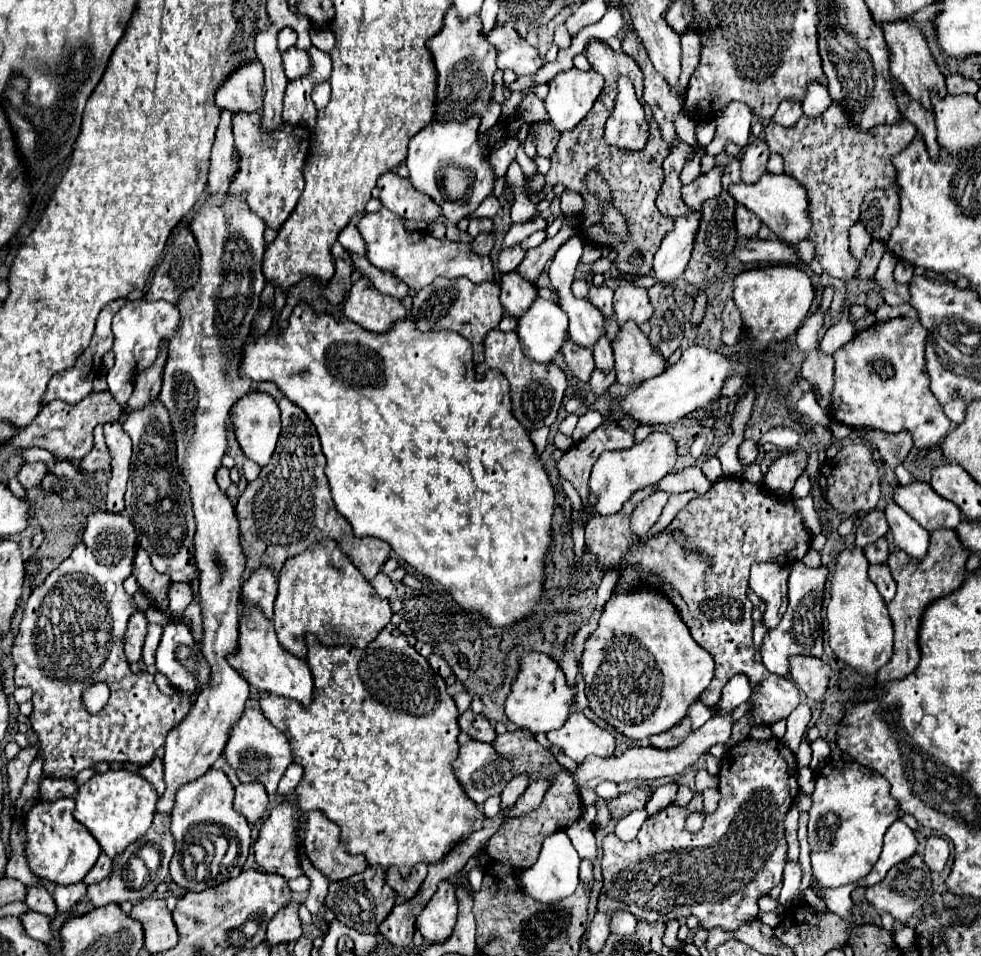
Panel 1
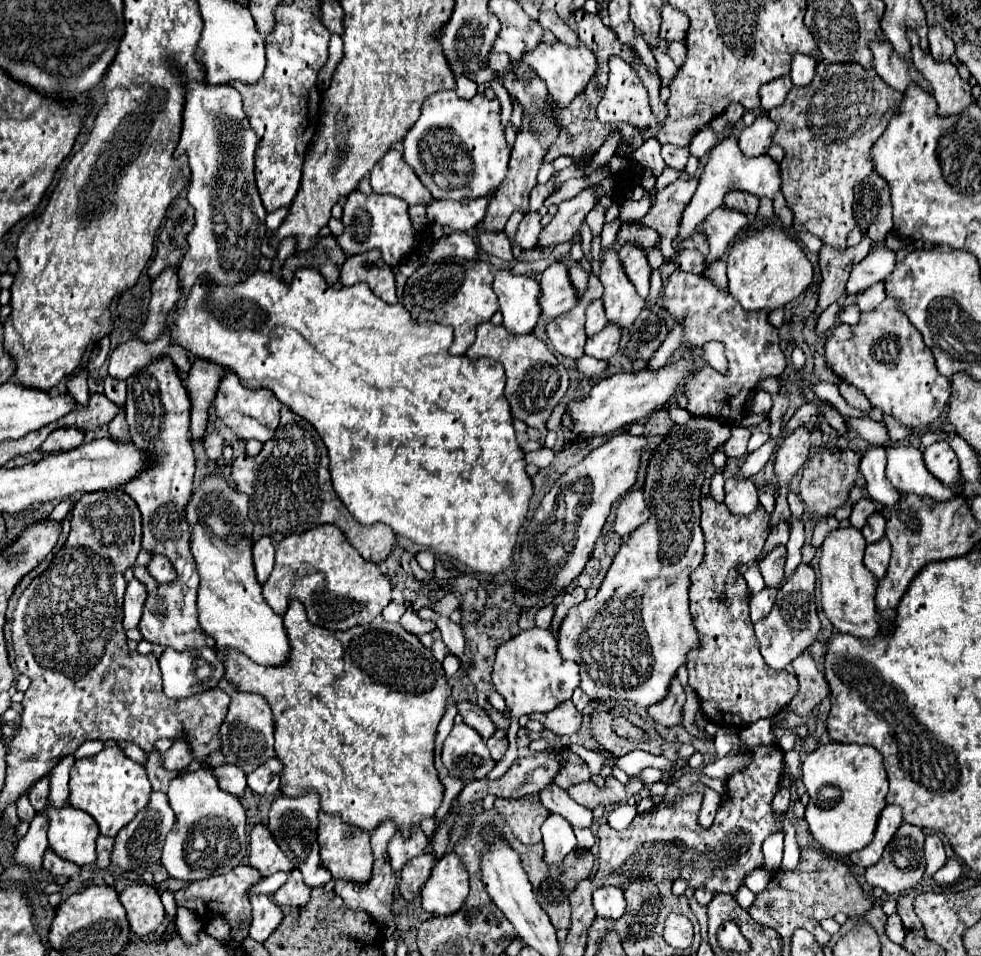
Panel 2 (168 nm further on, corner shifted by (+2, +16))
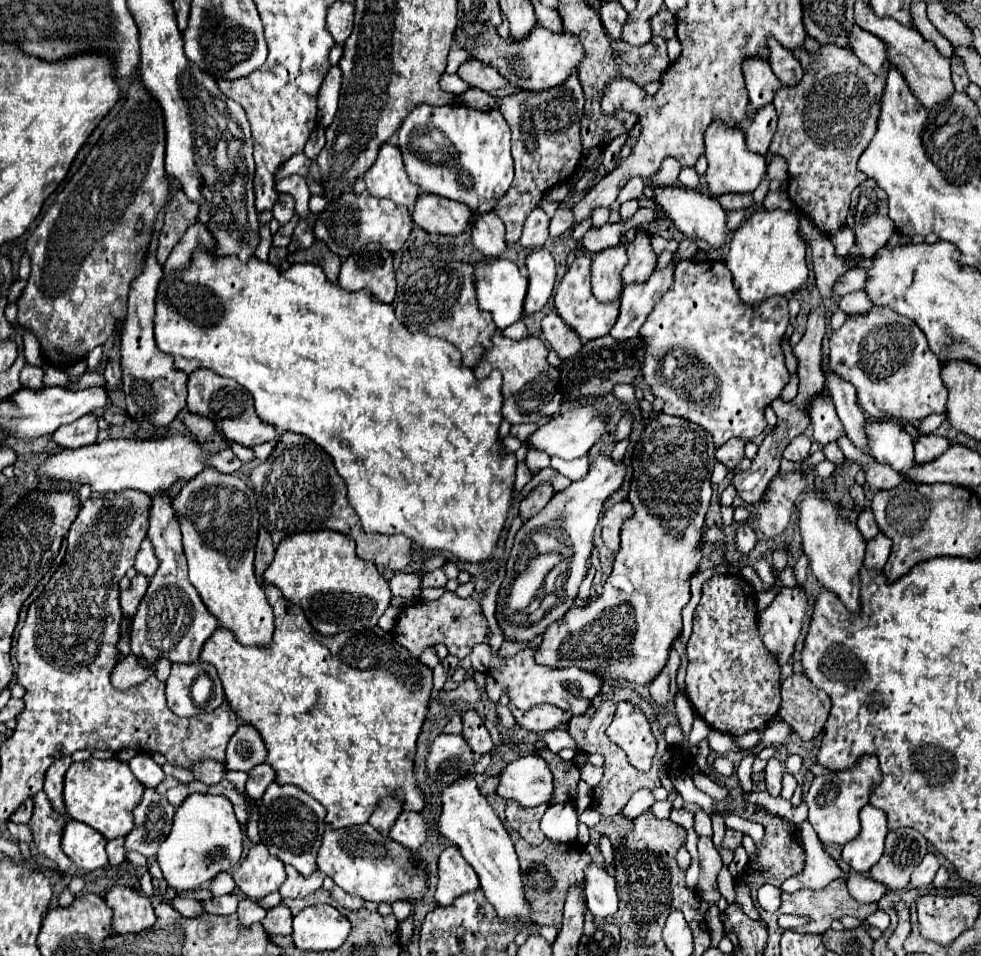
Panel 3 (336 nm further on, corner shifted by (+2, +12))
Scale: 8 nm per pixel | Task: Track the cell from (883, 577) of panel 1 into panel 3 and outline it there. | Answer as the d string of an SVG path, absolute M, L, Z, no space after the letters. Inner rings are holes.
M878 534L876 538L872 538L866 544L866 558L864 558L864 566L866 568L874 568L874 570L882 570L888 556L890 556L890 538L884 534Z

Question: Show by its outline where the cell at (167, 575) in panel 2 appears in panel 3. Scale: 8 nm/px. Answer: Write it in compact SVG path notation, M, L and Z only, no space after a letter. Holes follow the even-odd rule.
M146 538L142 544L140 544L140 550L136 554L136 560L134 560L134 568L144 574L144 576L154 576L156 568L158 568L158 560L154 556L154 548L152 548L152 542Z

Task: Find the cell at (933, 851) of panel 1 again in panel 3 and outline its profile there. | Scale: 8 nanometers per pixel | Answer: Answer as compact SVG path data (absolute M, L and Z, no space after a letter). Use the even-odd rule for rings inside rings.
M926 854L926 856L924 856L924 860L920 862L920 866L918 866L918 868L912 872L910 884L912 884L914 888L928 886L928 884L934 880L934 874L936 874L936 870L938 870L938 868L940 868L940 864L938 864L936 856Z

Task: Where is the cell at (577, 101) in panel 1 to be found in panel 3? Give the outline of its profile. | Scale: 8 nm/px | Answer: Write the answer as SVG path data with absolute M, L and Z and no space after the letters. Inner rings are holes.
M460 18L460 24L454 32L458 48L466 50L472 58L492 66L498 70L502 78L506 78L512 86L522 90L546 90L552 86L558 86L566 80L566 76L576 70L576 64L580 64L584 56L584 48L578 40L578 36L570 32L550 32L540 22L530 30L530 34L522 40L500 38L496 28L482 28L482 24L466 24L464 18Z

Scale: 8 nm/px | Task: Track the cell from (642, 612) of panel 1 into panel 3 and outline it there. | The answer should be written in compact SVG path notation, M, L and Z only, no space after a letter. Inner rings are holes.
M658 414L656 420L652 420L652 422L648 422L644 426L642 436L634 444L634 450L632 450L632 468L634 468L634 472L632 472L628 502L632 504L634 514L628 520L624 520L624 524L622 524L622 530L620 530L620 550L616 554L612 574L608 576L602 594L590 606L586 606L586 608L572 606L564 614L562 620L556 620L556 622L552 622L546 628L544 638L542 638L542 642L538 646L538 652L534 656L536 664L554 668L554 660L562 660L562 662L568 662L566 666L578 666L578 668L584 668L584 670L590 670L590 672L598 672L604 680L626 680L626 682L632 682L632 684L638 684L638 686L648 686L658 676L658 672L666 664L666 658L668 658L668 652L670 652L670 646L672 646L676 634L682 630L682 616L680 616L680 612L682 612L682 608L690 600L690 576L700 566L700 560L702 560L702 552L696 550L696 544L698 544L698 540L702 536L702 524L704 524L704 516L706 516L706 510L708 510L708 504L710 504L710 496L712 496L710 472L712 472L712 468L716 464L714 452L716 452L716 446L712 442L712 436L702 426L692 424L692 422L684 420L684 418L676 418L676 416L668 416L668 414Z

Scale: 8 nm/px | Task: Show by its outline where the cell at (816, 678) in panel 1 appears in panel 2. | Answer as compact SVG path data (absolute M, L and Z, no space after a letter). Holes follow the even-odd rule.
M802 652L792 660L794 674L800 684L798 696L790 702L790 710L798 716L806 716L814 706L818 706L828 696L828 682L818 670L810 652Z

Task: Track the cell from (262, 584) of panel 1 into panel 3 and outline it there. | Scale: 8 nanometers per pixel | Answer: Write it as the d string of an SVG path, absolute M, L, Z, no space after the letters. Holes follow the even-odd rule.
M260 530L258 536L258 544L256 544L256 558L254 558L254 568L256 568L256 576L262 576L264 570L270 566L274 558L274 544L272 538L266 530Z

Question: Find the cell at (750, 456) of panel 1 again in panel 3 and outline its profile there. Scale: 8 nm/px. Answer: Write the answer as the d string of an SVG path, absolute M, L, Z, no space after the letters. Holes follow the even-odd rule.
M732 438L716 450L716 460L722 462L728 470L736 470L742 458L744 458L744 440L740 438Z

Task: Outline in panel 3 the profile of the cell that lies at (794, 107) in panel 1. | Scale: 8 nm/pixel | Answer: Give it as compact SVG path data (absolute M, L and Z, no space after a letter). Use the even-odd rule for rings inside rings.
M756 56L754 58L746 58L742 62L742 72L744 72L750 104L756 110L766 106L766 104L770 104L774 94L776 94L776 90L782 84L778 84L778 78L770 70L769 63Z

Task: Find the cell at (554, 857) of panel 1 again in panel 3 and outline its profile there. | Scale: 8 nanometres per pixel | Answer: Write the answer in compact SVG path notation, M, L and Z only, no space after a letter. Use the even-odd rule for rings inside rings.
M574 802L552 804L542 816L540 828L548 840L574 842L578 834L578 814Z

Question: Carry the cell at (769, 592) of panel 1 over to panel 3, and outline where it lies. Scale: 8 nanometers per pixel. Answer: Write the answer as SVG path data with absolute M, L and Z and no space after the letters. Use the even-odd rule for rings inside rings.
M776 550L772 554L772 564L774 564L774 574L782 572L786 568L786 564L788 564L788 552L786 550Z

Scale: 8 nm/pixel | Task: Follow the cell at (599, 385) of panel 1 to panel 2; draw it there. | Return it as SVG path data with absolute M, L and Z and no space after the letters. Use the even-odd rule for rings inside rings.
M608 324L602 332L588 338L584 352L596 360L610 360L618 352L620 336L622 334L618 332L618 328L614 328L614 324Z

